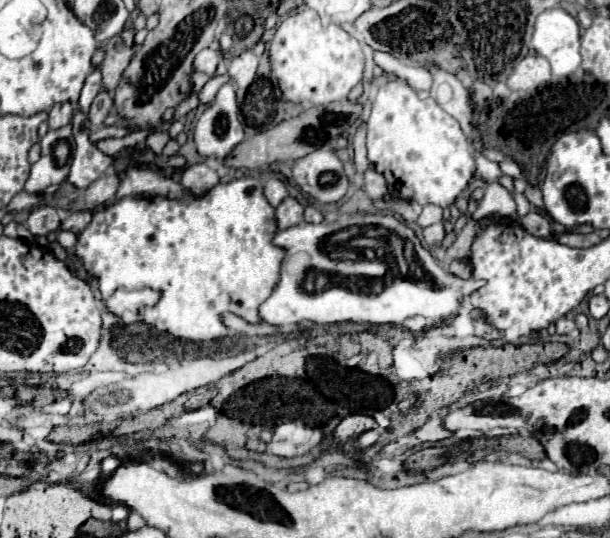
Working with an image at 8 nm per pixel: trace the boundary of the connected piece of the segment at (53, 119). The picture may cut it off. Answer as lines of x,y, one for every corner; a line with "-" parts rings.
68,102
58,104
58,106
54,106
54,108
48,112
48,126
50,126
50,128
62,128
62,126
70,124
72,114
74,114
72,104
68,104

